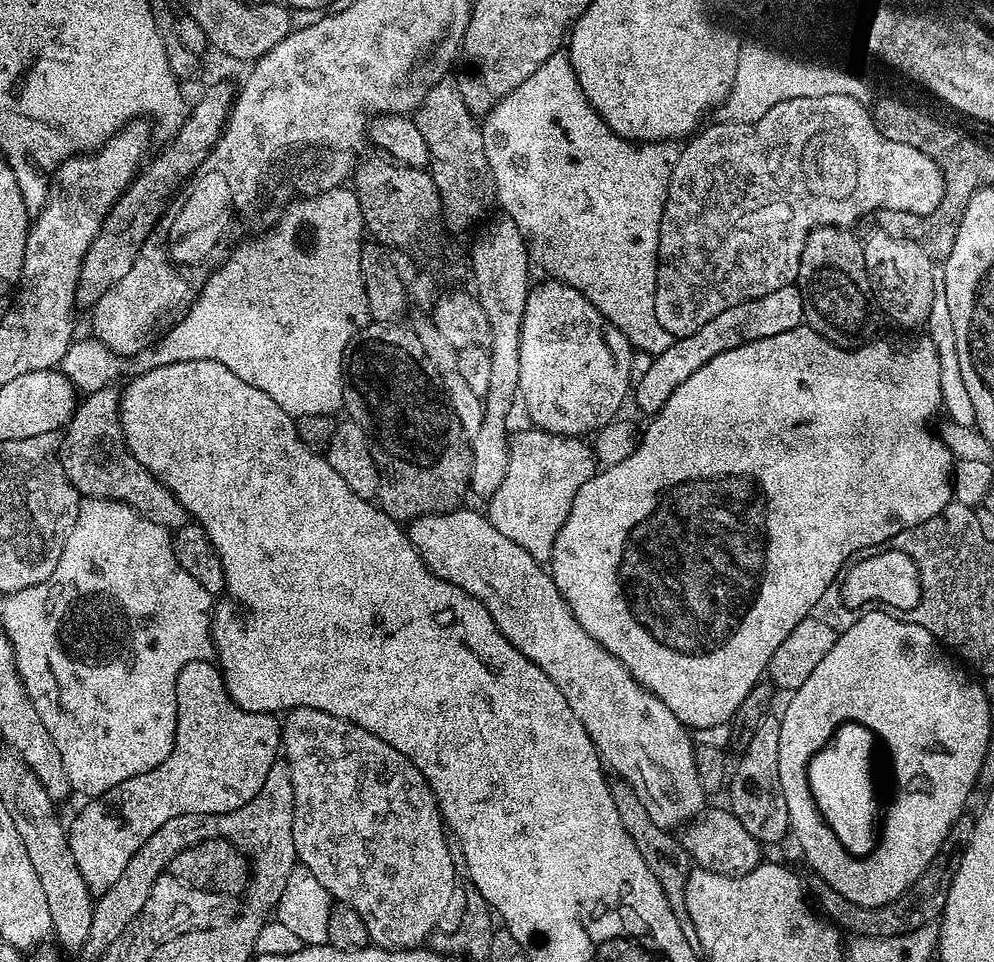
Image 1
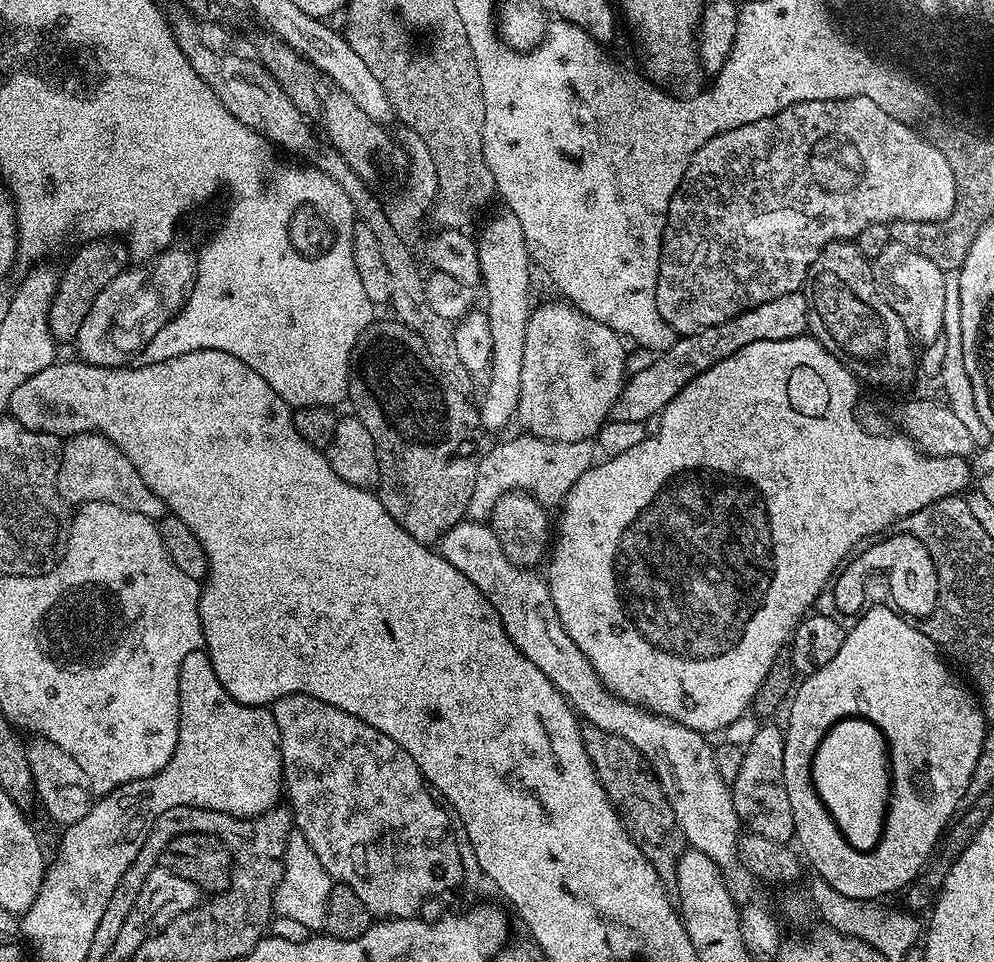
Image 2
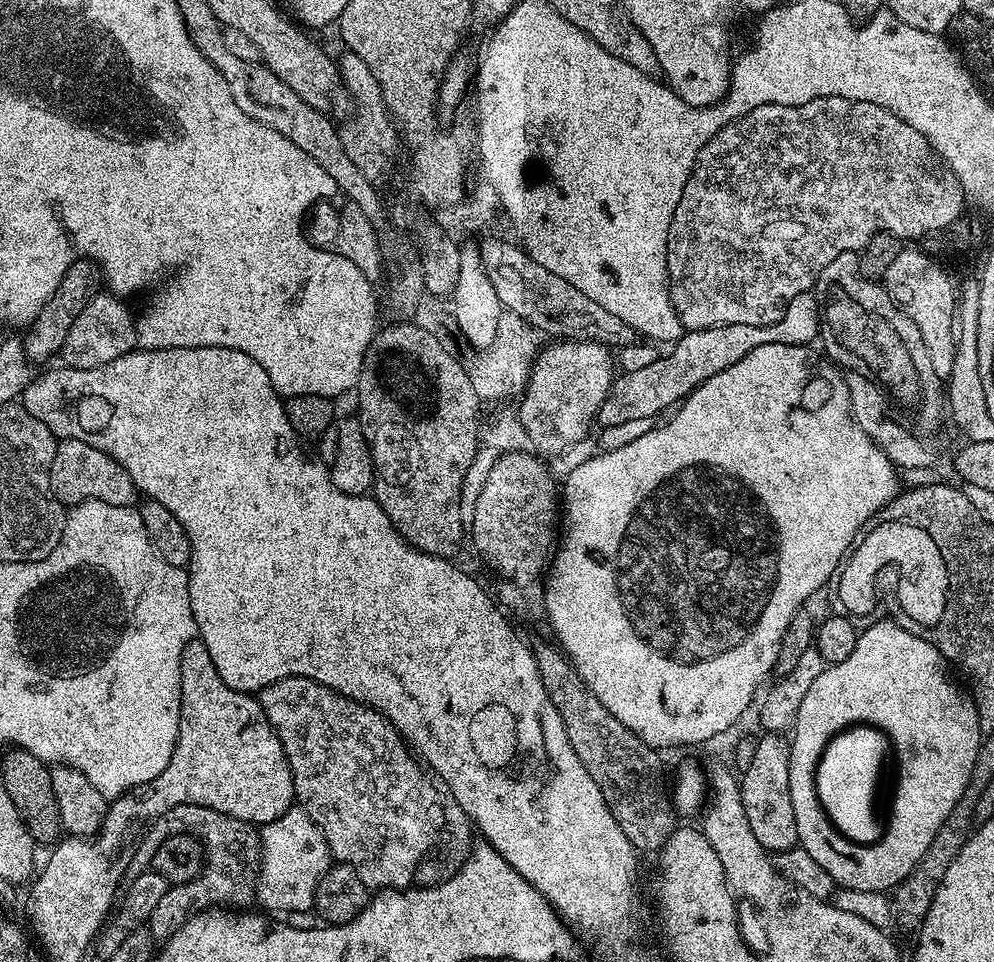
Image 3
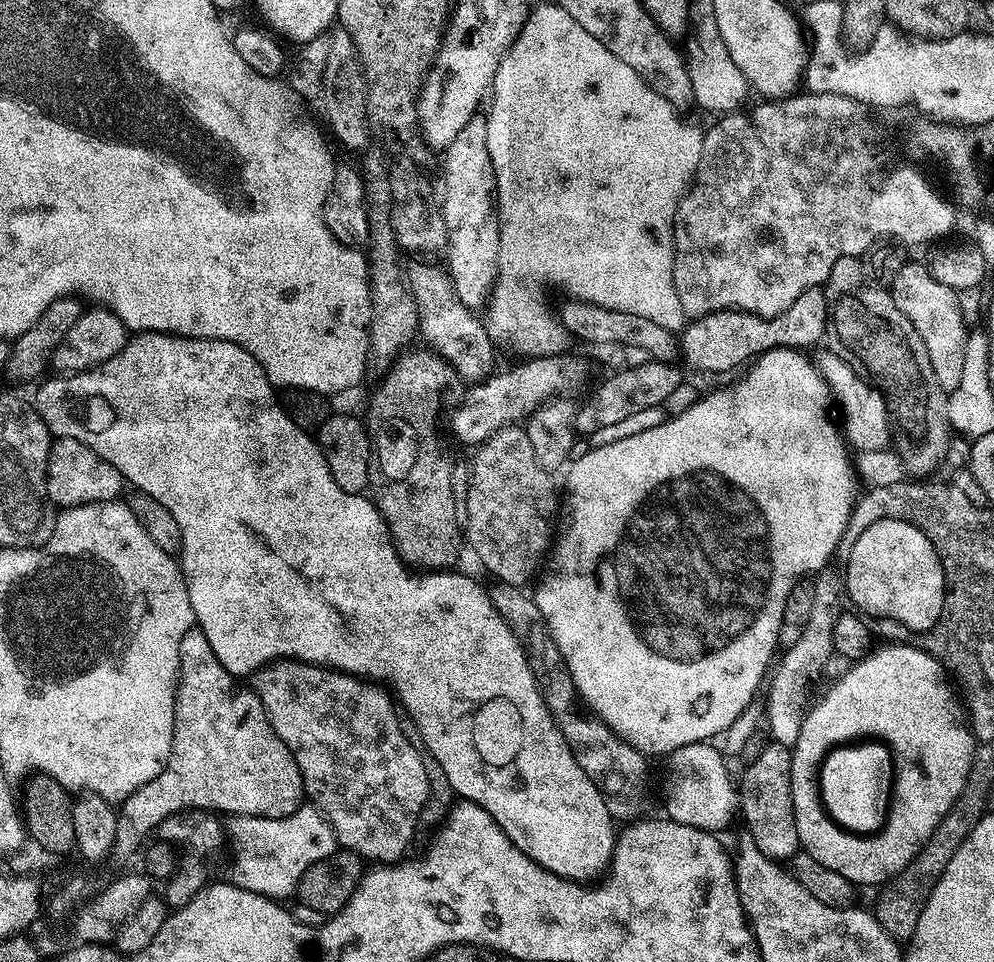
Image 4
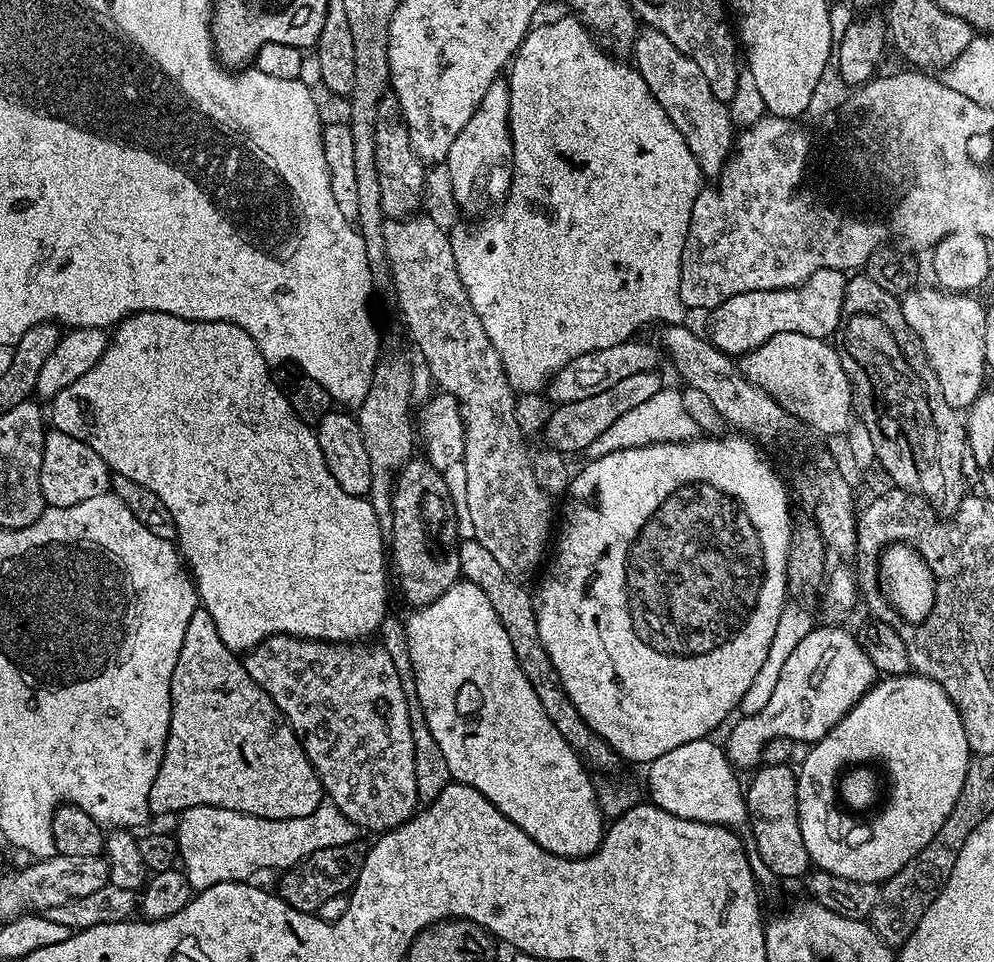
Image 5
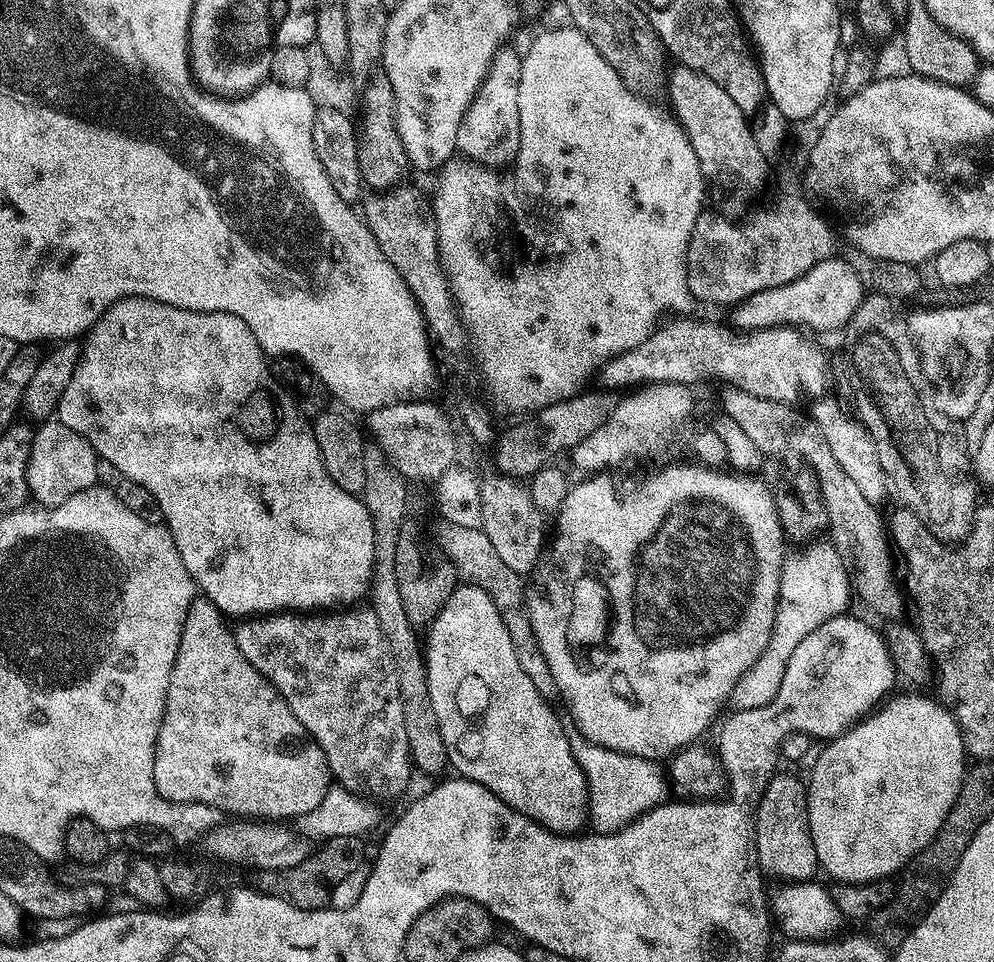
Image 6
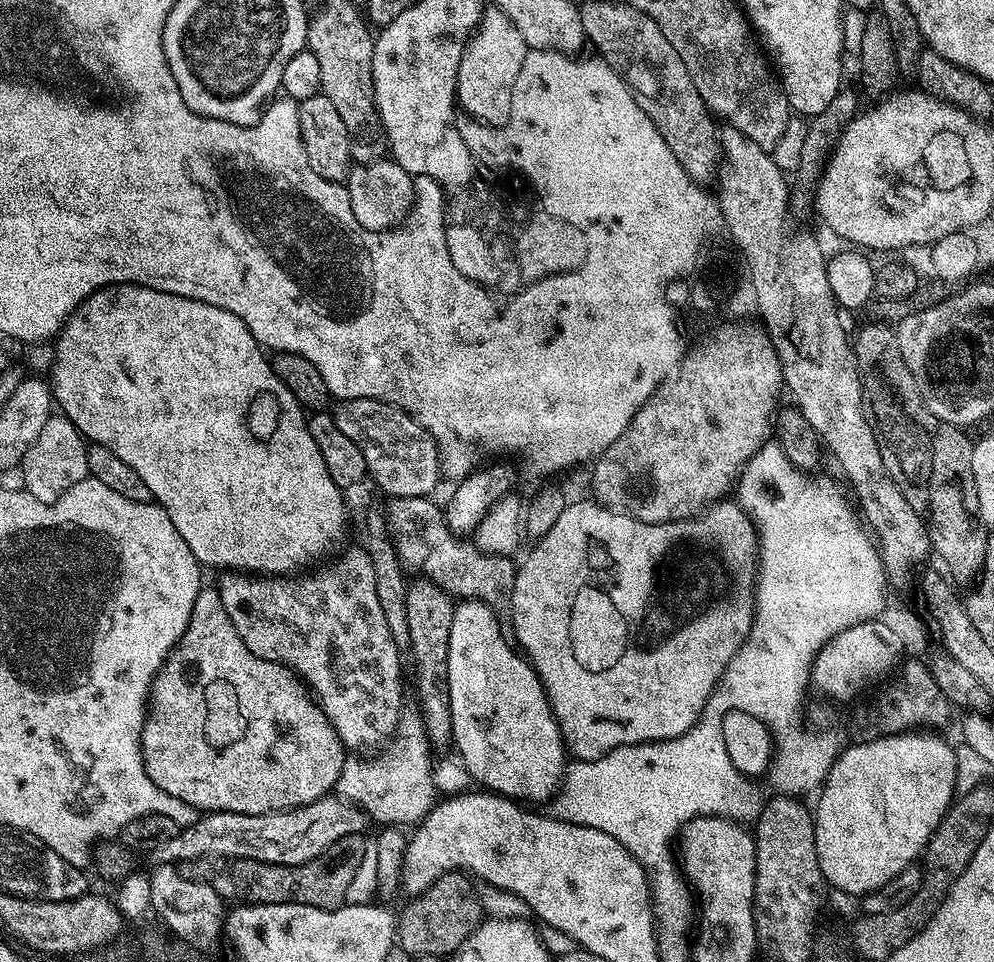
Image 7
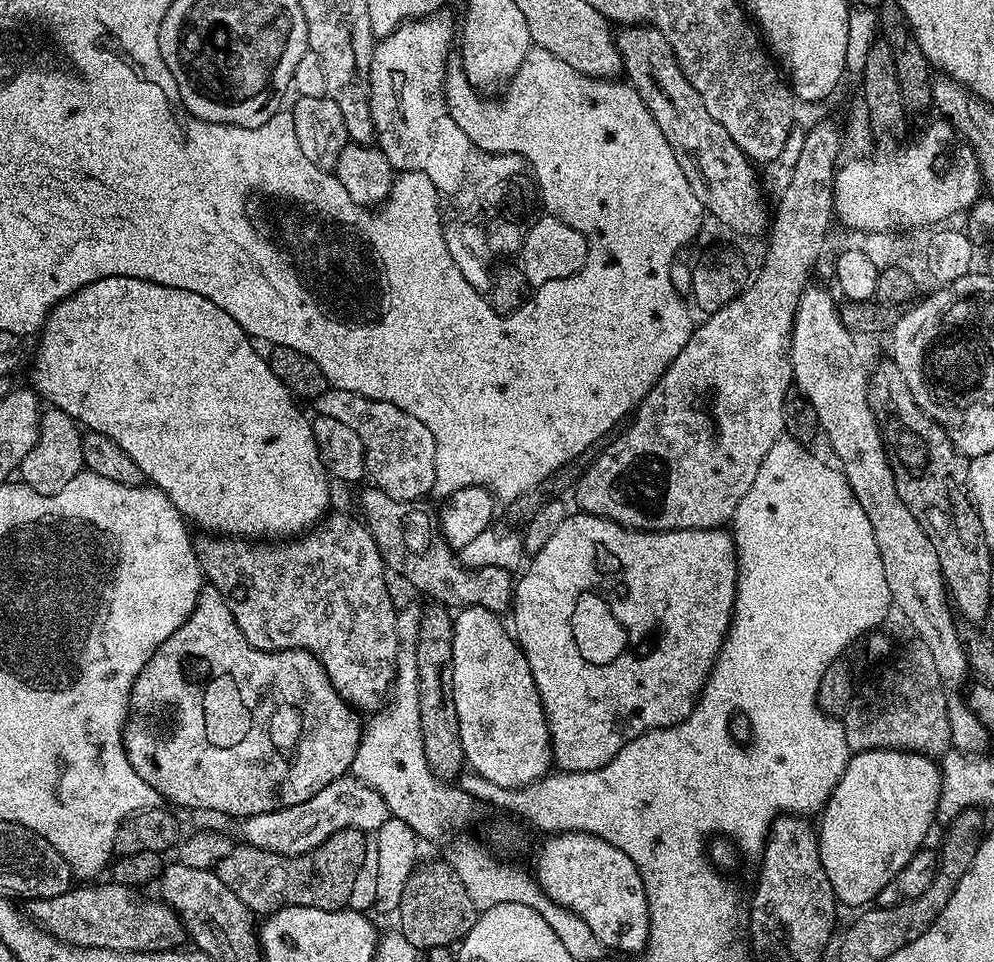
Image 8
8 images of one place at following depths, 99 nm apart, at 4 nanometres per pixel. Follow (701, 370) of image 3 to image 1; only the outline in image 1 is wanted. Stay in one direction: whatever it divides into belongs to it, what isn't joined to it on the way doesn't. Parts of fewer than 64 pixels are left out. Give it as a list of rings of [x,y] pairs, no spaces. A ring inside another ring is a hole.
[[[796,284],[782,286],[782,290],[774,290],[774,294],[762,294],[762,298],[757,300],[730,306],[730,310],[722,310],[718,318],[710,318],[702,330],[673,339],[669,348],[656,352],[650,362],[650,370],[634,385],[634,400],[636,396],[637,406],[647,414],[658,413],[662,406],[666,406],[666,398],[670,398],[670,394],[690,378],[690,374],[698,374],[710,358],[718,358],[718,354],[726,354],[726,350],[734,350],[762,338],[774,338],[774,334],[786,334],[786,330],[794,330],[803,324],[804,296]]]

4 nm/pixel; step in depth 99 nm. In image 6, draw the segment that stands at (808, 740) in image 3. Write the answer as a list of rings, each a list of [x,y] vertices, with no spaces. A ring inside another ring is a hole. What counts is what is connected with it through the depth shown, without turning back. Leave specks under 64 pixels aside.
[[[893,695],[883,706],[877,707],[871,714],[864,716],[859,723],[842,733],[841,736],[829,739],[823,745],[825,748],[821,750],[820,757],[817,758],[816,765],[812,768],[812,777],[807,777],[806,780],[808,825],[810,826],[810,834],[814,838],[814,850],[818,854],[818,865],[823,871],[825,868],[836,879],[834,881],[840,884],[864,884],[873,883],[876,880],[886,880],[895,877],[895,872],[899,868],[906,867],[908,863],[909,867],[915,861],[916,855],[944,827],[946,818],[958,798],[960,787],[964,784],[966,775],[964,736],[956,724],[956,717],[943,703],[937,702],[935,699],[932,701],[928,696],[895,696]]]

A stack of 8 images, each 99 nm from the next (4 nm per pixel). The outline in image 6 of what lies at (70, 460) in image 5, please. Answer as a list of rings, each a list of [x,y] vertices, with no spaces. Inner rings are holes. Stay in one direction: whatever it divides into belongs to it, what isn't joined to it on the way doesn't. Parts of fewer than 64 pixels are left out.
[[[58,418],[44,422],[33,431],[32,449],[28,459],[28,490],[31,499],[41,508],[57,508],[74,494],[98,484],[98,457],[82,434],[74,434],[70,426]],[[40,428],[40,429],[39,429]]]

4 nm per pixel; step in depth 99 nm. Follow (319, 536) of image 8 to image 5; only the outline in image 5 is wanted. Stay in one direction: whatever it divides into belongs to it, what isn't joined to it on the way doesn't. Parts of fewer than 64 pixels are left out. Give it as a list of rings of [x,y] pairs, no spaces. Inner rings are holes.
[[[267,636],[262,642],[258,642],[255,646],[248,649],[243,653],[242,659],[244,662],[244,669],[246,674],[250,674],[250,678],[254,678],[254,682],[258,686],[262,686],[262,690],[266,690],[266,694],[270,694],[270,698],[278,706],[278,710],[284,715],[285,720],[291,724],[293,730],[297,736],[300,737],[300,744],[306,750],[306,754],[310,758],[310,762],[314,766],[316,771],[316,777],[319,778],[320,784],[324,787],[324,795],[331,803],[338,806],[338,810],[342,810],[342,814],[346,814],[346,818],[350,818],[350,822],[354,822],[357,829],[363,830],[364,828],[371,834],[383,834],[392,828],[398,827],[399,824],[407,822],[413,814],[417,811],[418,801],[416,799],[416,783],[414,782],[414,738],[412,737],[412,731],[410,730],[410,722],[408,721],[408,695],[402,690],[402,682],[398,678],[398,670],[394,670],[394,662],[390,659],[390,654],[386,654],[386,650],[379,643],[373,642],[333,642],[331,640],[304,640],[300,636]]]

